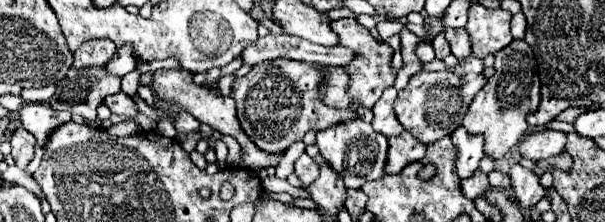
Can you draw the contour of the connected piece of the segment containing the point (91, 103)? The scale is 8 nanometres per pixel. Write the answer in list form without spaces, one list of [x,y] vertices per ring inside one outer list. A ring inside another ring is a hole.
[[[94,66],[94,68],[86,68],[82,70],[82,74],[88,74],[88,88],[86,84],[82,84],[78,98],[70,98],[66,102],[56,100],[50,102],[54,110],[70,110],[70,112],[78,112],[88,124],[94,124],[96,118],[96,108],[102,102],[102,98],[106,98],[108,94],[116,94],[120,92],[120,82],[122,76],[114,76],[106,72],[106,66]]]

